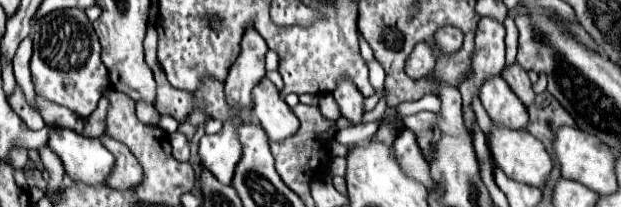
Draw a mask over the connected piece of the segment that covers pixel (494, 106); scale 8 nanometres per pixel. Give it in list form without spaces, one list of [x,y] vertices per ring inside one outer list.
[[[500,75],[484,79],[480,87],[480,101],[488,111],[490,119],[494,119],[496,123],[508,125],[510,129],[526,127],[526,107],[516,97],[516,93],[510,91],[510,85]]]

